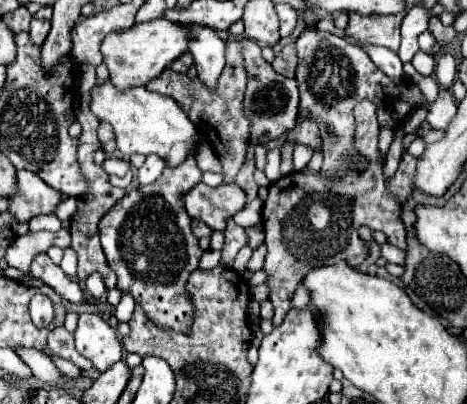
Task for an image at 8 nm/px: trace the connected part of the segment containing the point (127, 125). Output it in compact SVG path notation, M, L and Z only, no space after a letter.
M111 80L103 82L103 84L95 84L91 88L91 104L89 104L91 112L99 118L99 122L107 122L113 126L115 132L115 140L117 140L117 148L121 154L131 156L135 152L139 154L157 154L161 156L169 166L177 166L181 164L187 154L193 154L193 146L197 142L197 128L195 124L185 116L185 112L179 108L179 104L163 94L157 92L149 92L145 86L137 86L137 88L127 88L127 90L119 90L113 86Z

